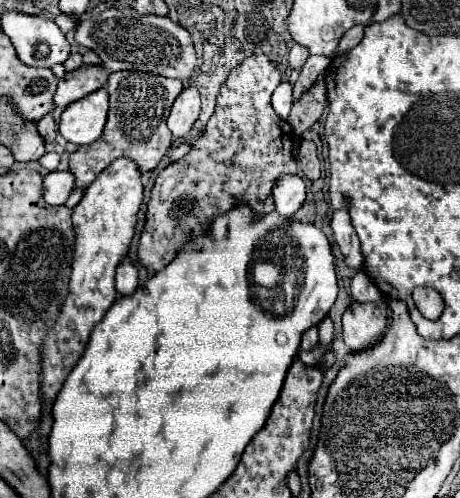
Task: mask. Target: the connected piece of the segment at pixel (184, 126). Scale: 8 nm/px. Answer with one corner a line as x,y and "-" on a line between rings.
188,87
178,95
178,99
172,105
168,117
168,129
172,131
172,135
184,137
198,119
198,113
200,113
200,93
198,89

